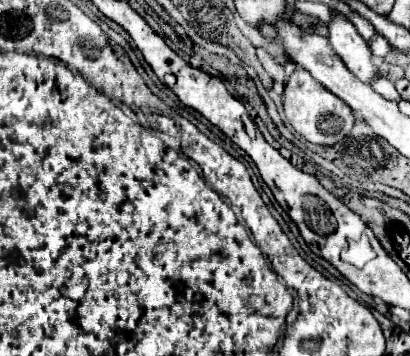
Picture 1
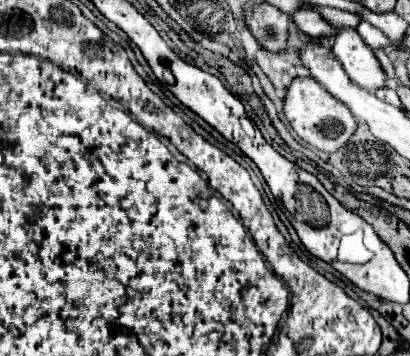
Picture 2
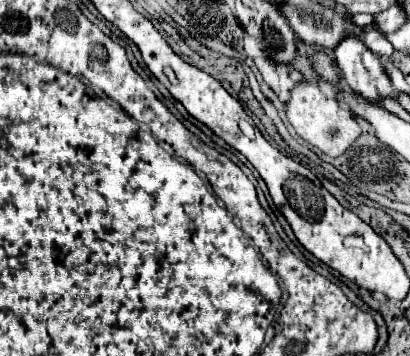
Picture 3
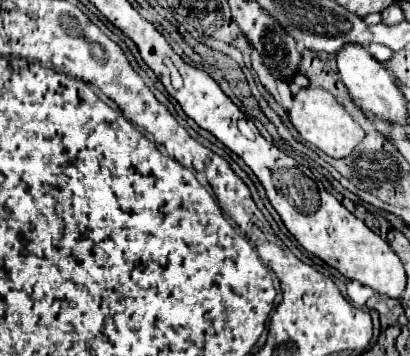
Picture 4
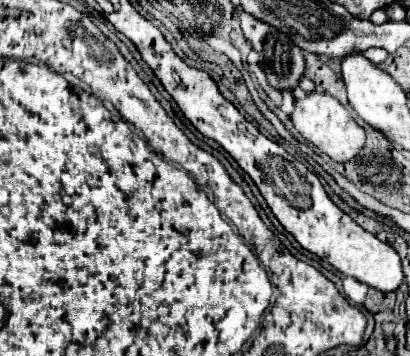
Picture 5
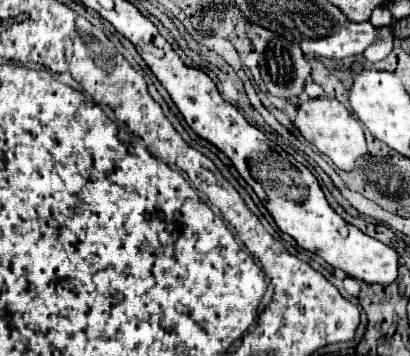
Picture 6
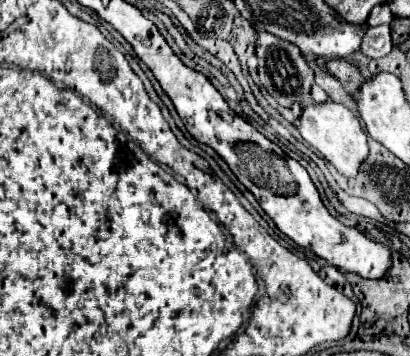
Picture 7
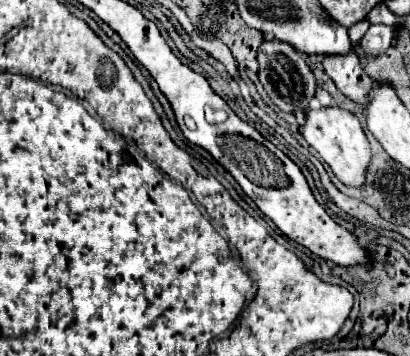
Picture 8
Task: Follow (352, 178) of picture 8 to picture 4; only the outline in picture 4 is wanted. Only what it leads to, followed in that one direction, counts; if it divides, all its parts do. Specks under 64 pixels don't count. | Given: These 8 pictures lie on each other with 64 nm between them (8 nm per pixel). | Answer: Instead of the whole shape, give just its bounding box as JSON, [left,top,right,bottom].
[288,88,364,158]

